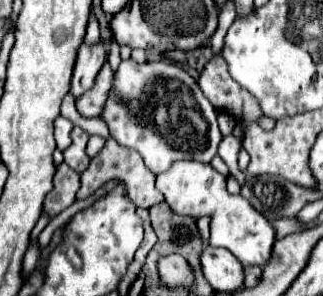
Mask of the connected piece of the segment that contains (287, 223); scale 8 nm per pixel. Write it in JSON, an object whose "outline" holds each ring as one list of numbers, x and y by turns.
{"outline":[[276,218,272,224,276,228,276,238,278,240,284,238,284,236,288,236,288,234,292,234,292,232,296,232,296,230,302,230,306,226,298,218]]}

